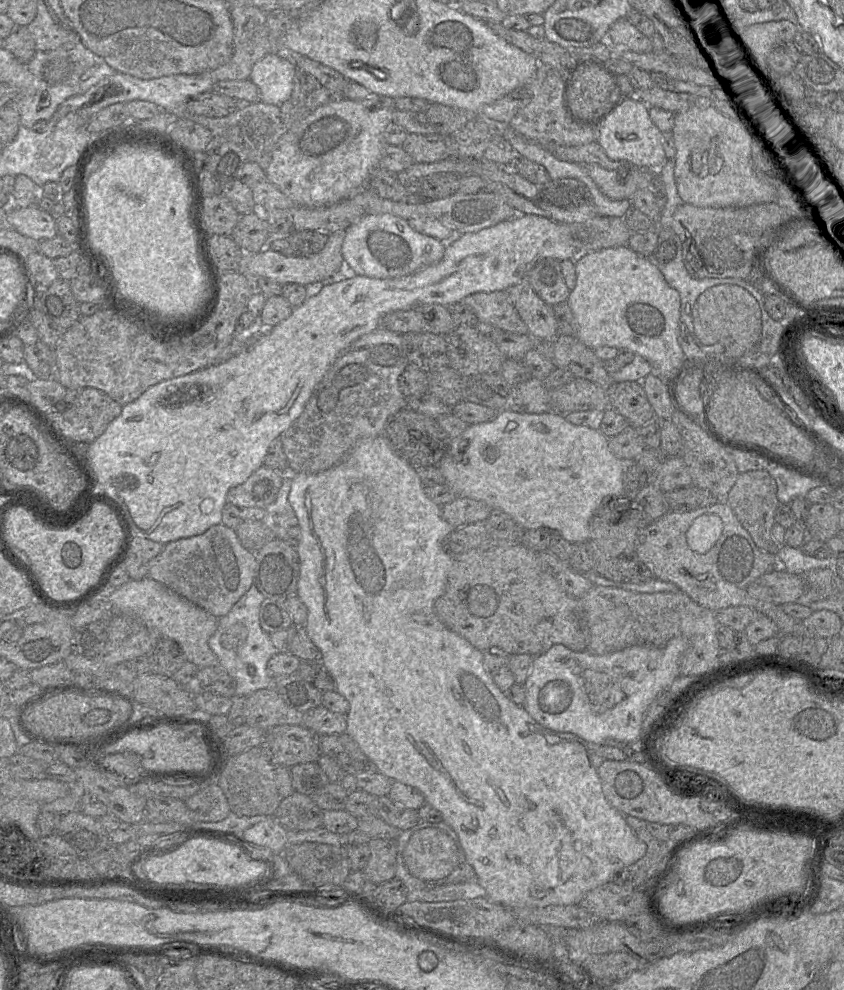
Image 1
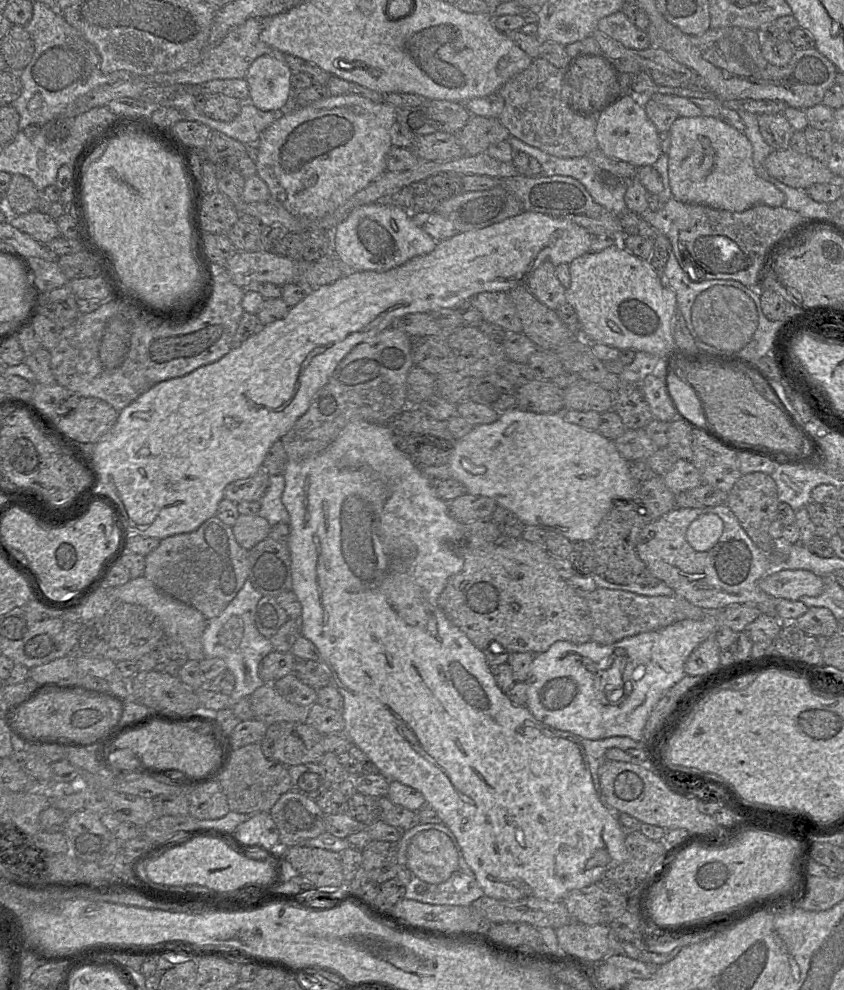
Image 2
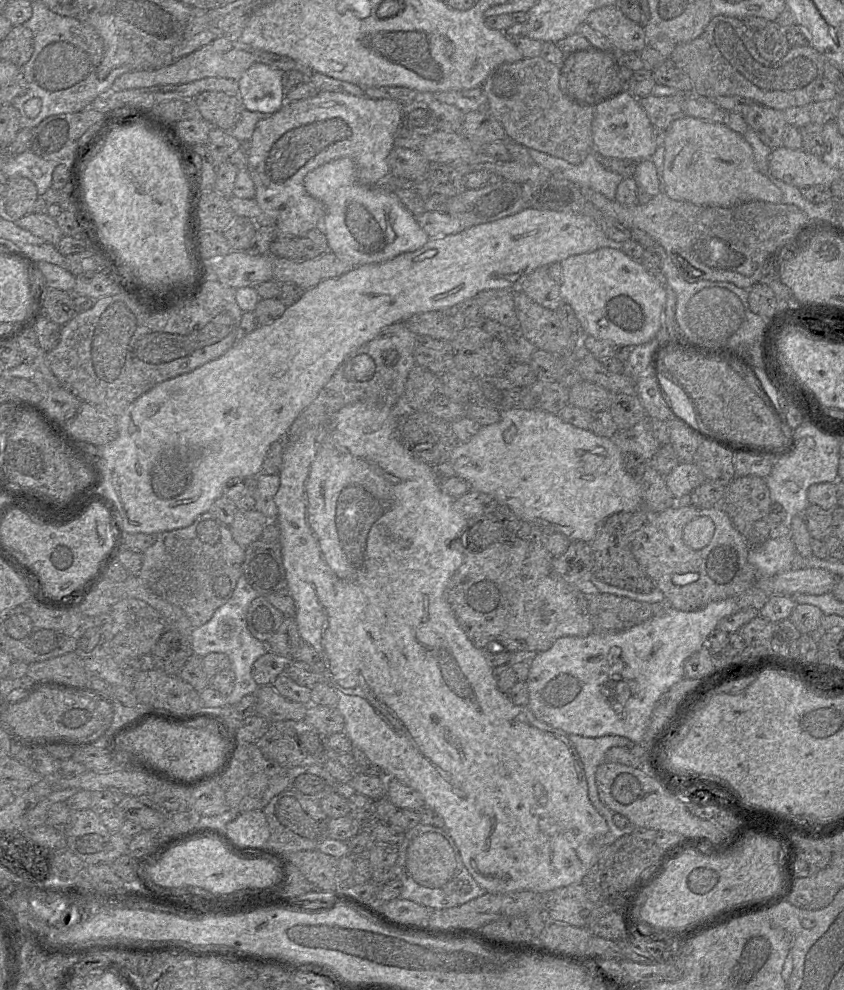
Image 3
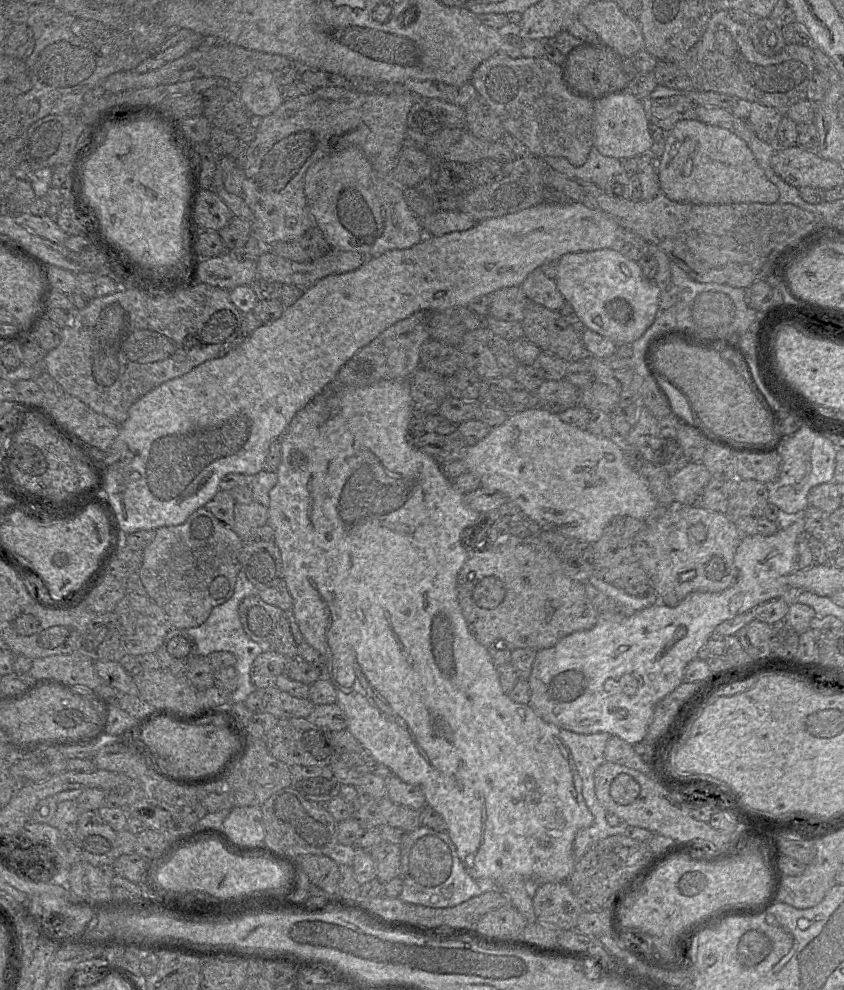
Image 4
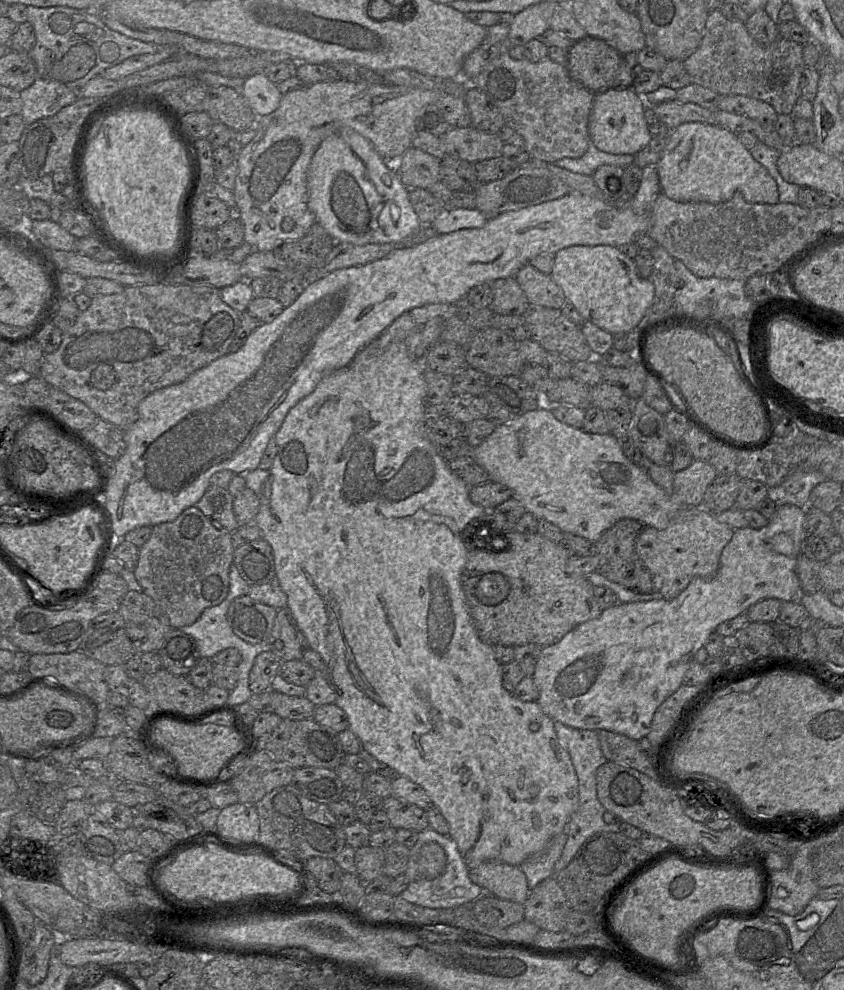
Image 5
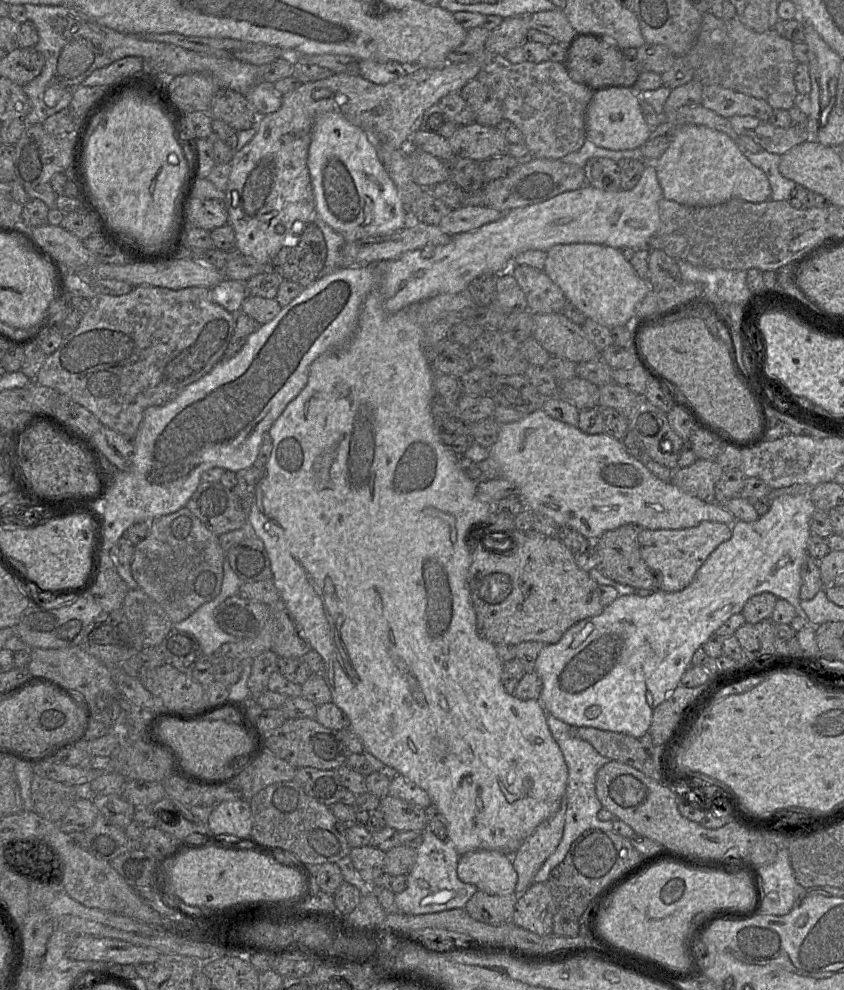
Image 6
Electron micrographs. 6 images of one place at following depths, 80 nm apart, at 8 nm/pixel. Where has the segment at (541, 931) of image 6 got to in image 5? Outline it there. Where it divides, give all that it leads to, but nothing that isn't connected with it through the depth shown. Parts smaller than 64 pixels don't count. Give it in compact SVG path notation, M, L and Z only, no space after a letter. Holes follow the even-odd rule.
M554 877L546 878L531 889L523 907L524 920L535 924L540 930L550 932L564 931L566 916L570 911L570 907Z

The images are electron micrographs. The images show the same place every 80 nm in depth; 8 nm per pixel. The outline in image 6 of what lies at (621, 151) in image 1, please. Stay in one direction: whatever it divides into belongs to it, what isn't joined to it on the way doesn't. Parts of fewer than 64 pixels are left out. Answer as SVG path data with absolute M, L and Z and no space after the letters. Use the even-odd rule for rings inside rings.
M612 87L594 92L586 111L586 137L596 146L609 150L641 147L651 132L642 115L641 101L635 89Z

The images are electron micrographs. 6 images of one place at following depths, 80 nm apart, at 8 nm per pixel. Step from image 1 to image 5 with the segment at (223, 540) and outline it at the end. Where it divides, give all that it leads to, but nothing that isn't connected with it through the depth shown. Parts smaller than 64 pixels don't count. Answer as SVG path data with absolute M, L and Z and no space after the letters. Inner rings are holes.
M196 506L185 509L175 520L164 522L152 527L150 538L139 548L139 558L135 569L133 570L136 580L142 587L142 592L152 598L166 614L173 629L183 628L192 625L207 608L217 606L222 603L229 592L229 573L234 559L235 544L233 534L221 528L216 528L210 519Z

